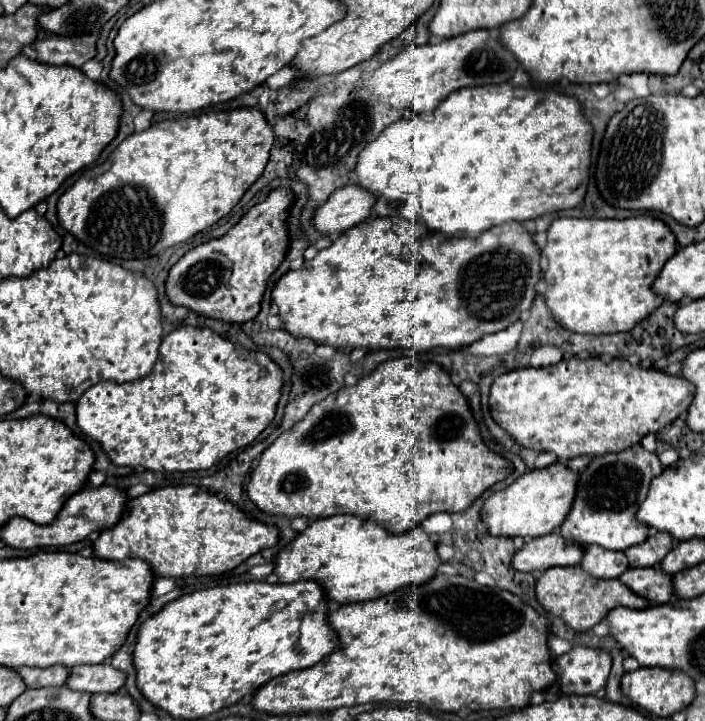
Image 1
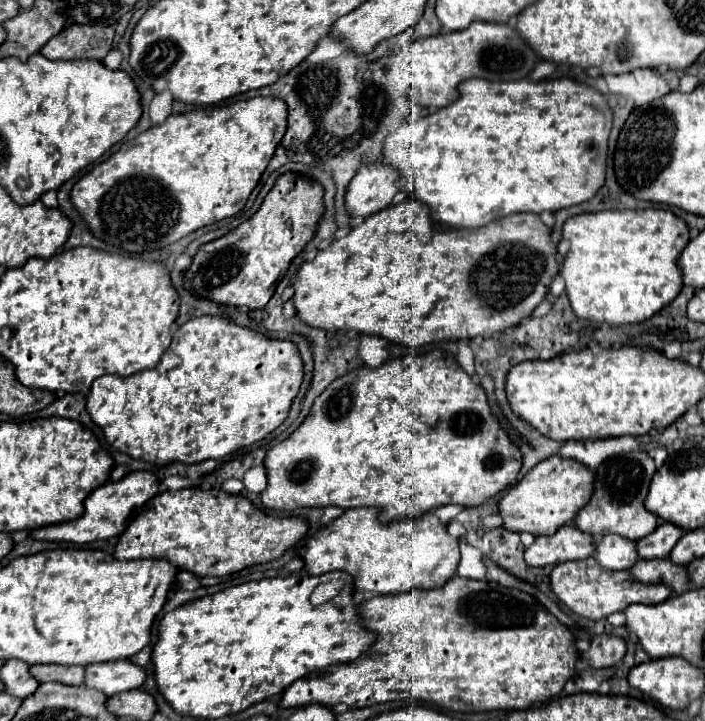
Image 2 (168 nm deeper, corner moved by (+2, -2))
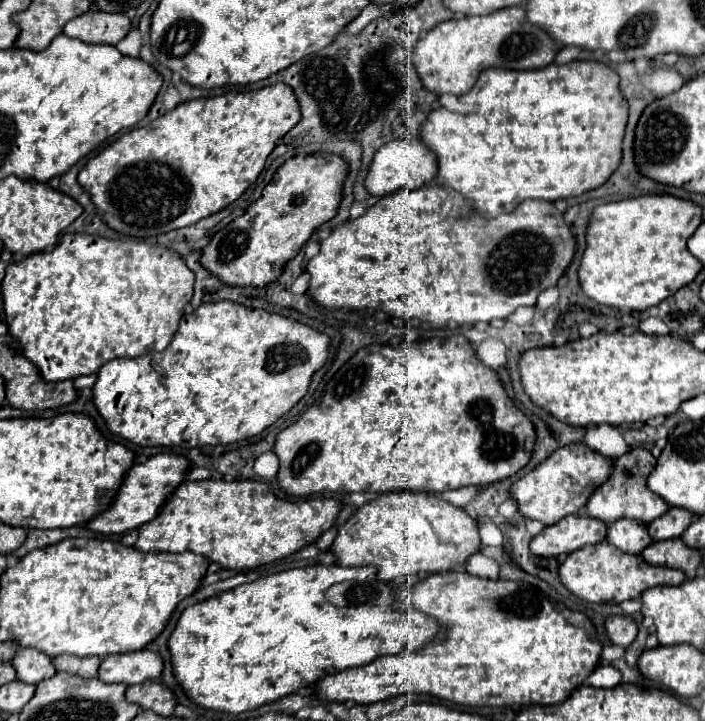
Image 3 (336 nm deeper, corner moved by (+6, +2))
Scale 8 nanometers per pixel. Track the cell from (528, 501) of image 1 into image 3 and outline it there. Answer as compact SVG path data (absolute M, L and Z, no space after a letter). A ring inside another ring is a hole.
M580 443L558 447L536 469L518 479L510 487L510 495L516 501L518 513L522 517L542 521L544 525L554 525L586 505L594 489L602 485L602 481L606 481L606 477L610 475L610 465L612 461L608 457L602 457L588 447L582 447Z

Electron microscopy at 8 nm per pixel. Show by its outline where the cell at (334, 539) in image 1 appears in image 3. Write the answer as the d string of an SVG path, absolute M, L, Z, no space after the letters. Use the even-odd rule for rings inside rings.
M392 491L392 493L382 493L376 499L358 507L356 513L338 527L330 551L336 557L336 565L342 567L374 565L378 581L398 581L408 575L430 575L430 573L452 571L458 563L462 567L464 561L474 551L478 551L478 547L480 547L478 527L474 525L474 519L464 509L458 509L434 495Z

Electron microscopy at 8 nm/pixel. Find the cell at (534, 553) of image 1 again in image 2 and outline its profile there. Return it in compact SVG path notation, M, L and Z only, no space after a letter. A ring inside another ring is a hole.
M562 525L550 537L538 537L524 553L524 559L532 567L544 567L552 563L578 561L594 555L596 539L578 531L574 525Z

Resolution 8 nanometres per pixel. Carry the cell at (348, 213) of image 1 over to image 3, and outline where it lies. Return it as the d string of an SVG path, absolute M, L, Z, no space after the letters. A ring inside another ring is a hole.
M396 139L396 141L390 141L386 145L382 145L370 167L368 167L368 175L364 179L364 187L368 189L370 195L374 197L384 197L392 191L398 191L398 189L404 189L404 187L410 187L410 189L418 189L426 183L430 183L436 175L436 161L434 161L434 155L418 141L408 141L408 139Z

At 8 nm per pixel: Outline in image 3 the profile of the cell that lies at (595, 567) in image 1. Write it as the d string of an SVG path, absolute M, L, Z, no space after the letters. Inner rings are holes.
M628 519L608 525L606 541L628 555L640 555L640 551L652 543L652 539L648 537L646 525L640 525Z

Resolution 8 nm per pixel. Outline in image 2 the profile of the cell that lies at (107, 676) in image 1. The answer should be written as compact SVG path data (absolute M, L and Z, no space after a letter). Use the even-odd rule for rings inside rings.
M120 659L88 665L84 685L90 689L98 689L110 697L122 691L138 689L144 683L144 679L146 671L140 665L132 663L130 659Z

